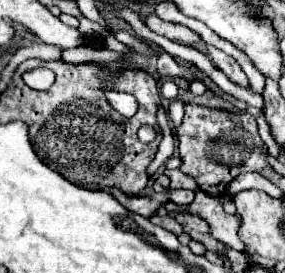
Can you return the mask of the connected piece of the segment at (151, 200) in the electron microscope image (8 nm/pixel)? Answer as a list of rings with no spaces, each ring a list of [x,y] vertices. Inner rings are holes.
[[[110,189],[110,193],[120,201],[120,205],[124,205],[126,209],[144,215],[144,217],[152,217],[156,215],[158,207],[164,203],[162,201],[162,193],[154,193],[154,195],[124,195],[120,189]]]

